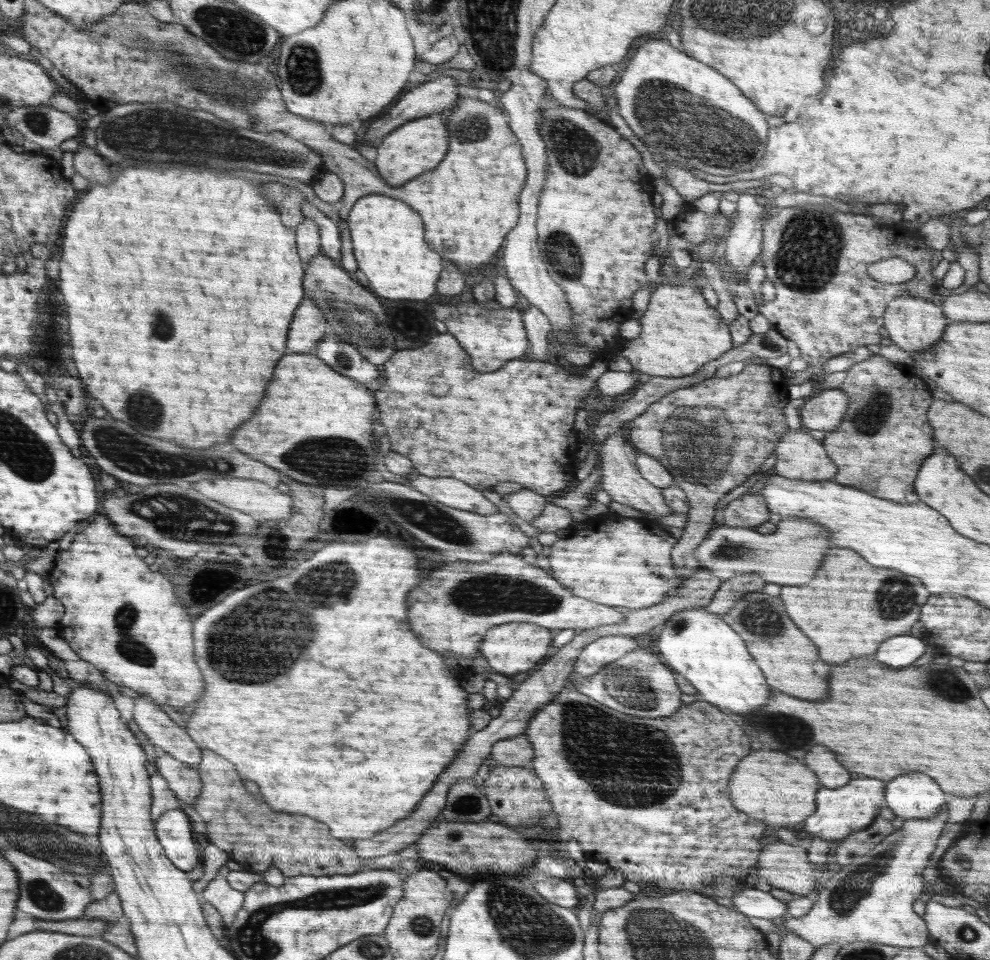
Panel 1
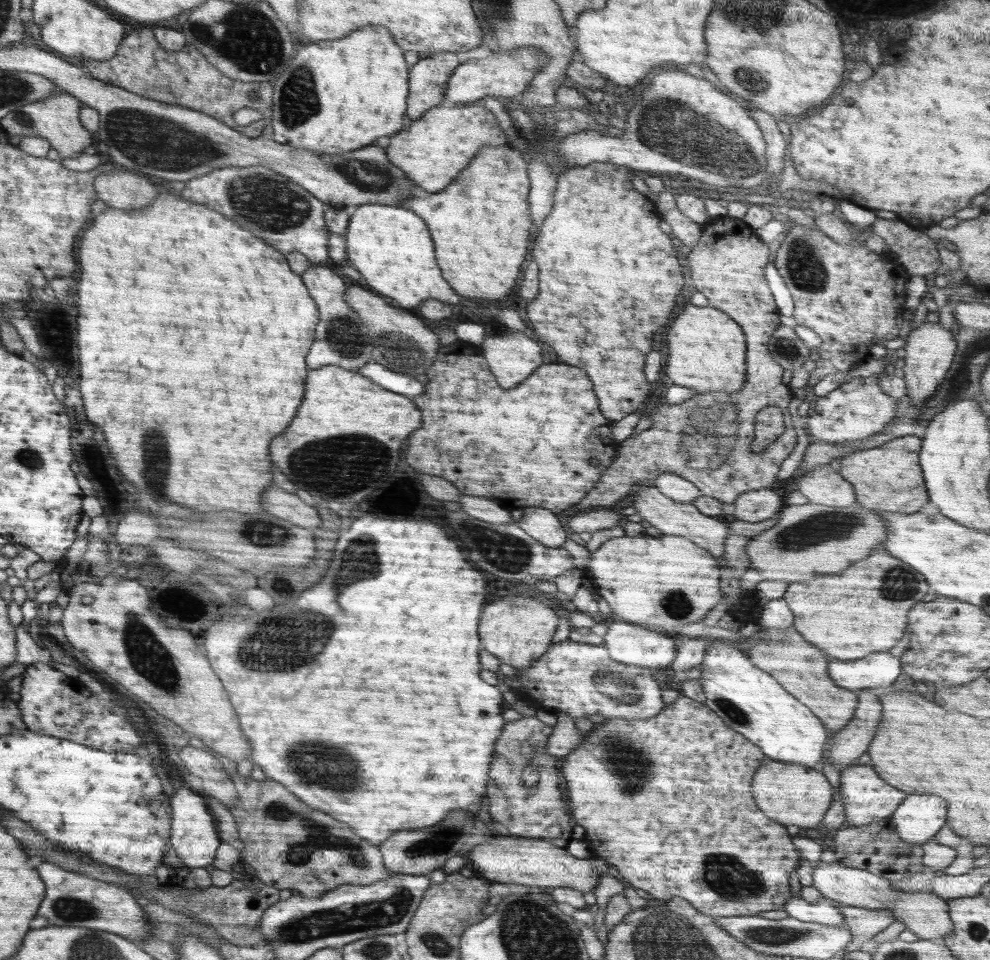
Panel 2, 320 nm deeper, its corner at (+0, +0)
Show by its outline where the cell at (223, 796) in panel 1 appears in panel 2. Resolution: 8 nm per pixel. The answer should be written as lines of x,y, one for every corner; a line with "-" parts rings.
238,773
229,778
236,784
239,800
228,806
236,821
243,848
244,864
249,864
256,871
256,876
265,884
278,890
290,890
302,893
310,898
321,898
329,890
343,884
370,884
389,877
390,872
384,868
379,846
354,834
350,826
330,818
328,814
314,810
294,794
290,794
280,782
275,780
256,781
245,778

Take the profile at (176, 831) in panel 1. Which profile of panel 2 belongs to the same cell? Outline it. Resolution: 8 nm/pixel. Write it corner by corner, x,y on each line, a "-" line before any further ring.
188,788
175,790
171,798
174,804
174,828
172,828
174,836
170,837
170,842
172,842
178,858
183,860
186,867
205,868
214,860
216,850
220,846
220,840
218,840
218,834
214,828
214,820
206,810
204,800
198,794
190,792

